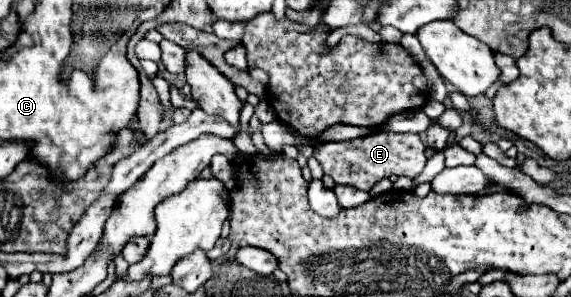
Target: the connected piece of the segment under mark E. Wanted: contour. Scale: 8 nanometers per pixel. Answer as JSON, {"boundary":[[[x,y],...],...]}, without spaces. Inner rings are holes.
{"boundary":[[[375,131],[365,137],[341,143],[317,143],[313,157],[321,163],[323,173],[333,177],[335,183],[353,185],[361,191],[371,191],[381,179],[387,179],[391,175],[411,179],[419,175],[427,163],[425,145],[419,135],[393,131]]]}

